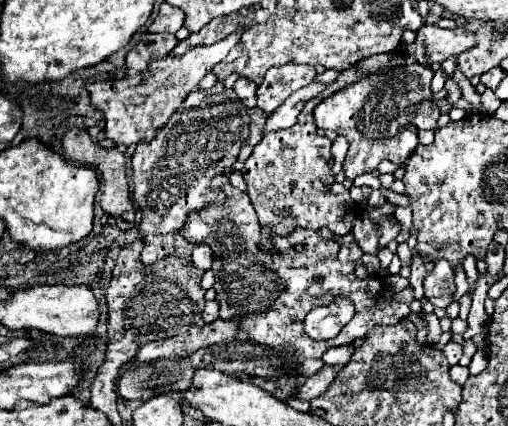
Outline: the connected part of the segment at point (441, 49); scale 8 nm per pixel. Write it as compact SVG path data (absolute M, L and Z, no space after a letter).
M424 25L420 31L416 31L416 41L410 47L412 55L422 65L442 63L450 55L460 55L462 51L476 45L476 39L470 31L464 29L440 29L434 25Z

